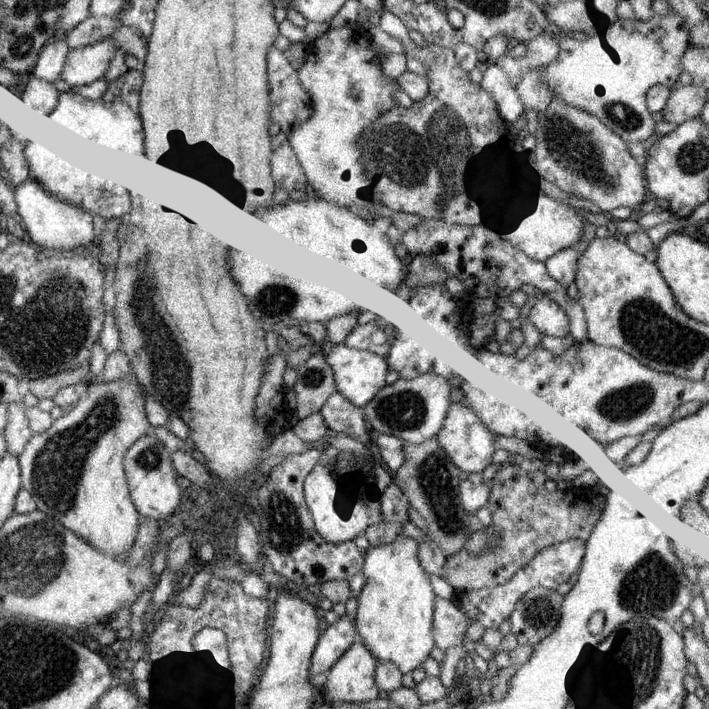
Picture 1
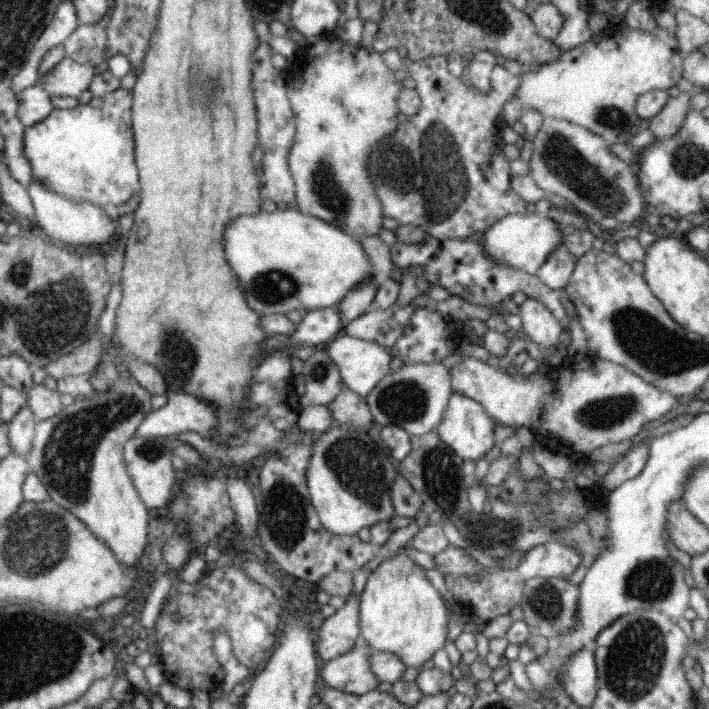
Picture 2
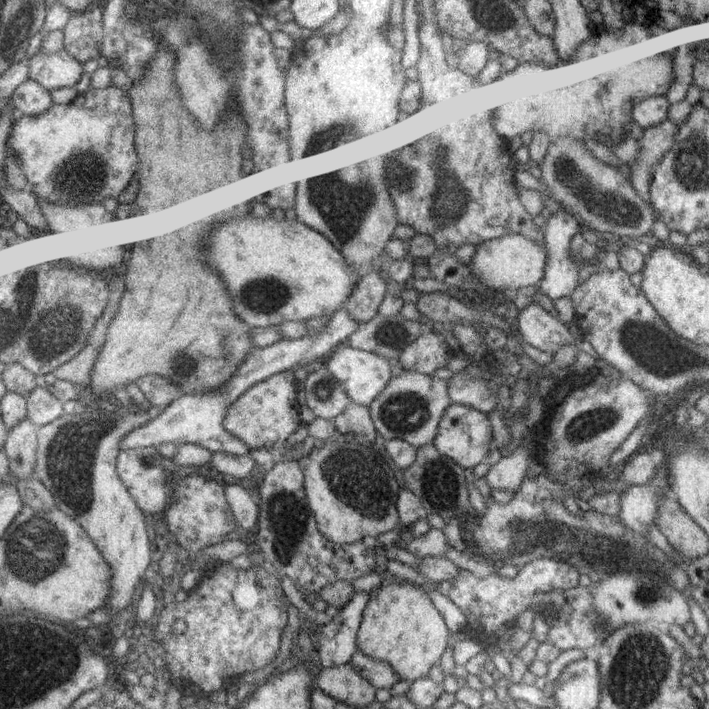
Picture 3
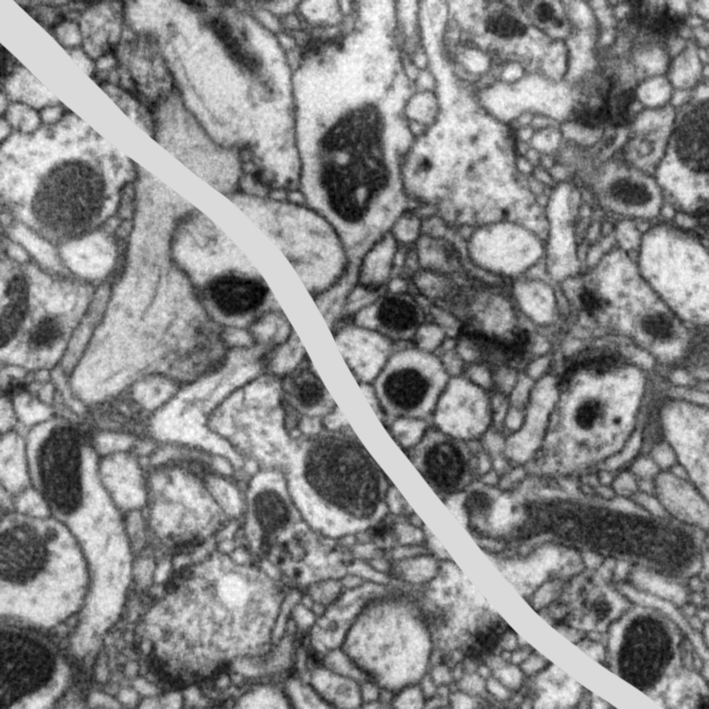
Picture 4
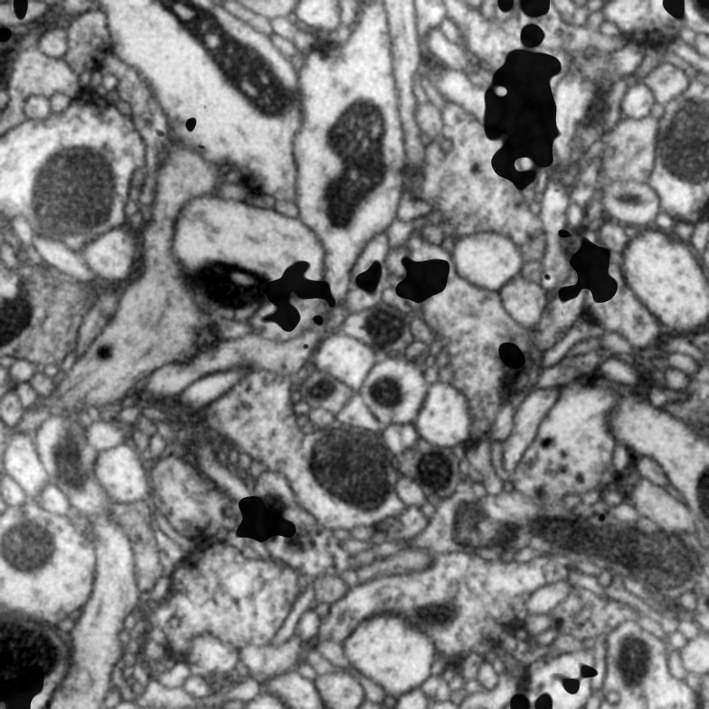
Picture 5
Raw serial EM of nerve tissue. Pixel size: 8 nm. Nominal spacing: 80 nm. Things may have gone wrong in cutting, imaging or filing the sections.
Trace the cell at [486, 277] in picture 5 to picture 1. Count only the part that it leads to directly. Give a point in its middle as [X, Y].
[541, 226]

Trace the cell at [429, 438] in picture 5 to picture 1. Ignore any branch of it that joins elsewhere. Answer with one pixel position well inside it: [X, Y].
[469, 444]

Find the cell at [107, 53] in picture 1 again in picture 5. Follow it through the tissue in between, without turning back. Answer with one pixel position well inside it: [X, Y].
[34, 74]

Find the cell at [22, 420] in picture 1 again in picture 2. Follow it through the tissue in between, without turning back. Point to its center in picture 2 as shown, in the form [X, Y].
[21, 431]

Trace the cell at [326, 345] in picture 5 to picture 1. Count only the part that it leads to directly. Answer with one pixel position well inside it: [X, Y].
[360, 375]

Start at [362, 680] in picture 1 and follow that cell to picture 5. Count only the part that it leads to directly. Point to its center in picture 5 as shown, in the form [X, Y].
[343, 695]

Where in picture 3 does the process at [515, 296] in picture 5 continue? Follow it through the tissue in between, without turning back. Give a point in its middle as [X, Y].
[540, 329]

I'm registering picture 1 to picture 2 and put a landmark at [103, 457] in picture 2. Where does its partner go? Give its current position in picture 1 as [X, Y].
[94, 471]

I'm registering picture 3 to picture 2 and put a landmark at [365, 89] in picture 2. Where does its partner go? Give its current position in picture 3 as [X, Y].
[362, 81]

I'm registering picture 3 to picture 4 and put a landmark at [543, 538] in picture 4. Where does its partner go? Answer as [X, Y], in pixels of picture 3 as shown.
[534, 556]

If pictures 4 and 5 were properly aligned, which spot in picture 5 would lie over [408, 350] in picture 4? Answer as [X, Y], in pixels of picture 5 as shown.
[398, 359]

